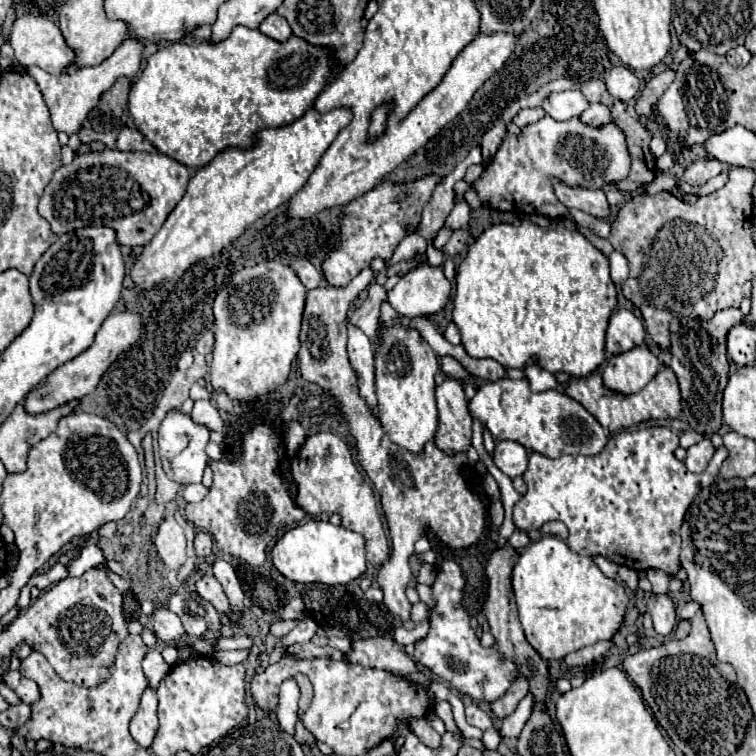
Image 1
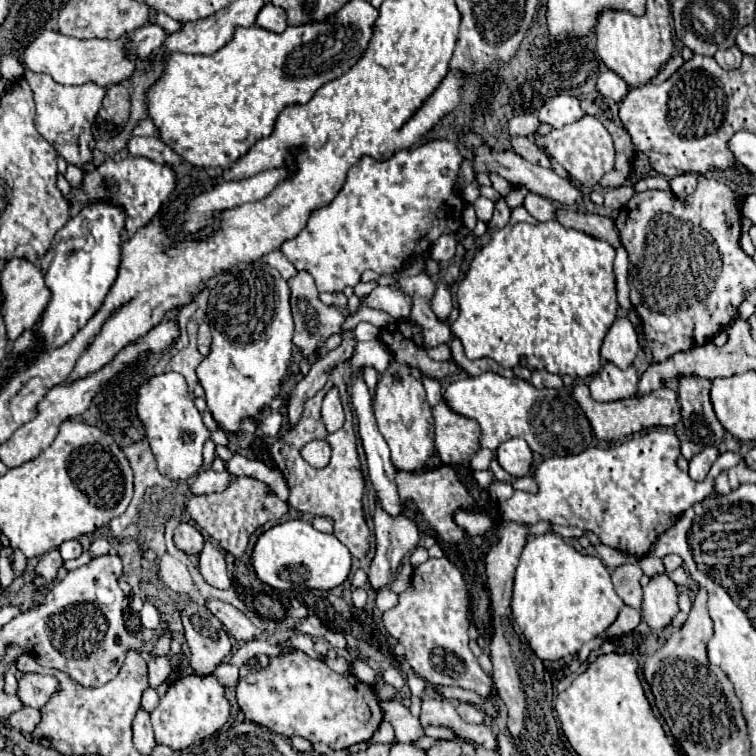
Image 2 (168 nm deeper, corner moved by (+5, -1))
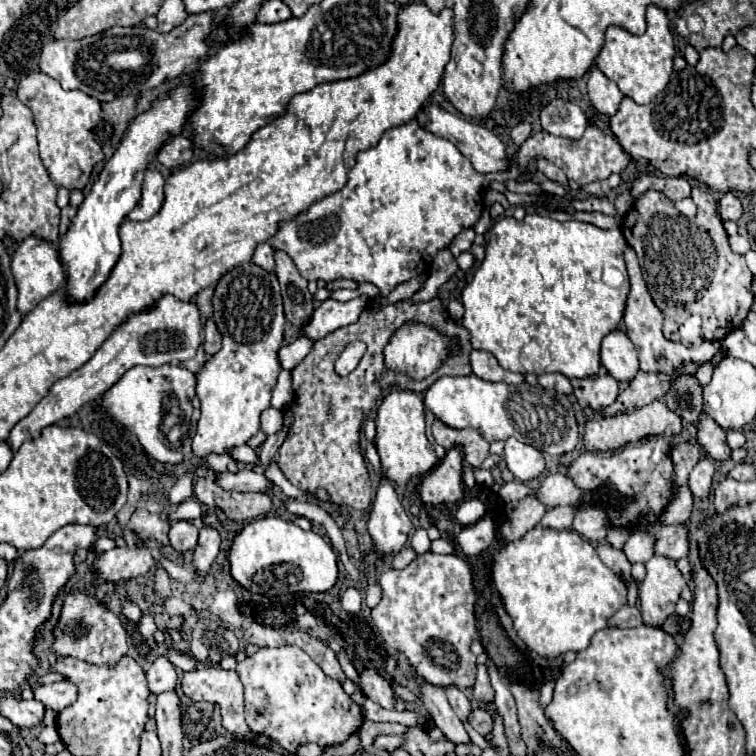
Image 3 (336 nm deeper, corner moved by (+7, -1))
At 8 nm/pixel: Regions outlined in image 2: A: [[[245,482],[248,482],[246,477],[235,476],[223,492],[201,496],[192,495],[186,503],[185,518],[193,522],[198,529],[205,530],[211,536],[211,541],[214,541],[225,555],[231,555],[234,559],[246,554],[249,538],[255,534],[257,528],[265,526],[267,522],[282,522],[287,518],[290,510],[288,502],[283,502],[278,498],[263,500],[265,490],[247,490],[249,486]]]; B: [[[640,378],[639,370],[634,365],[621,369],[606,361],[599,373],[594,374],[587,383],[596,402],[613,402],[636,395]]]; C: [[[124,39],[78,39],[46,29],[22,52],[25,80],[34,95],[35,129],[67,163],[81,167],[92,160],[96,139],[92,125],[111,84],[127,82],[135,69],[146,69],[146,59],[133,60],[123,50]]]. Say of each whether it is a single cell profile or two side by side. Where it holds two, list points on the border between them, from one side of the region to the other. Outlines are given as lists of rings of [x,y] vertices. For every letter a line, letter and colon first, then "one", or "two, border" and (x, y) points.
A: one
B: one
C: two, border (26, 69), (47, 73), (59, 83), (80, 84), (94, 81), (105, 89)

